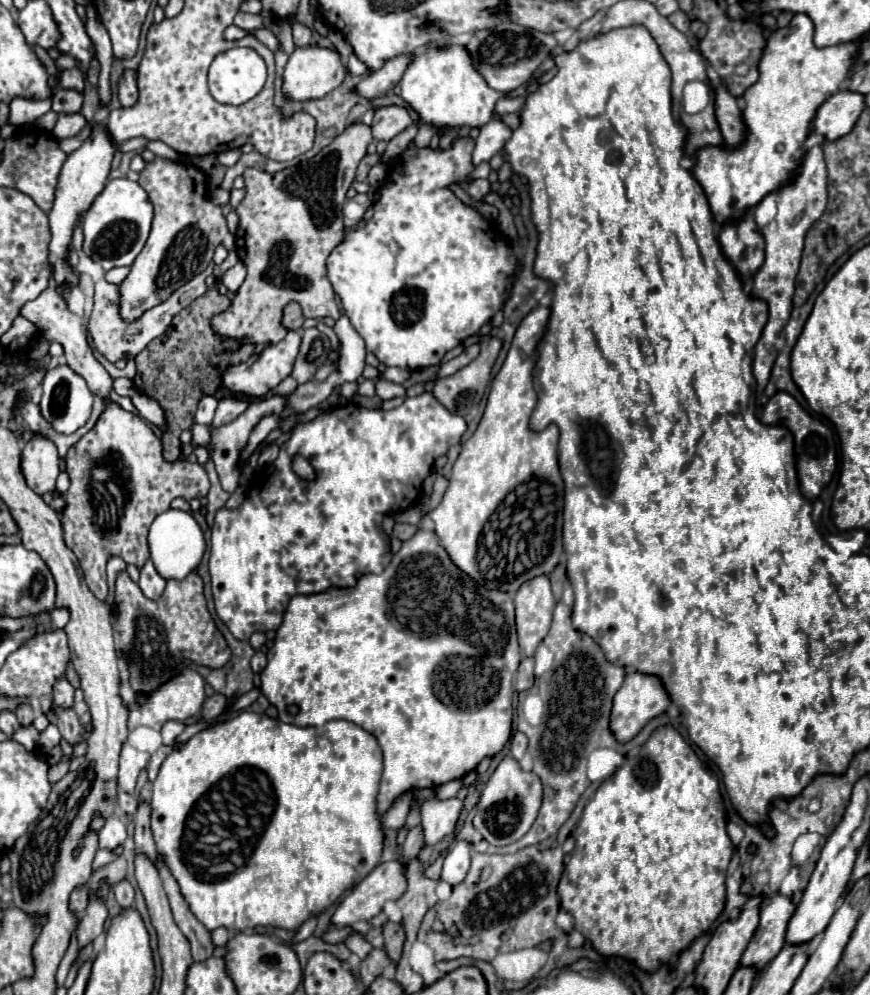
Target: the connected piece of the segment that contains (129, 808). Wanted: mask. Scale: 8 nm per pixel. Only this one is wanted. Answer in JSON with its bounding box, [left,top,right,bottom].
[118,792,138,816]

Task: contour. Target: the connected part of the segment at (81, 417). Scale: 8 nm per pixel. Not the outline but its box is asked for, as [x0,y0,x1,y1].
[40,364,94,434]

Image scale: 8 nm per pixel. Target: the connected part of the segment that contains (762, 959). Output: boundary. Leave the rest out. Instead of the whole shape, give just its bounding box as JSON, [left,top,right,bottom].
[740,892,796,968]

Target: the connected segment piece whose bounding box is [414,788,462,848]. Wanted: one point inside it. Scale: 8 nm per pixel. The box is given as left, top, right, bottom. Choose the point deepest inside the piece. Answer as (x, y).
(439, 817)

